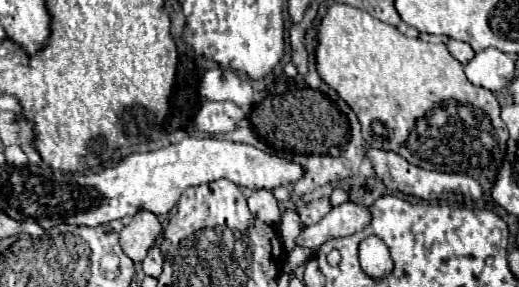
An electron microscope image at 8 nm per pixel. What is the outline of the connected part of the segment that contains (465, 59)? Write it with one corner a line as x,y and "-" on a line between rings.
449,39
447,41
447,47
449,47
449,53
459,59
463,65
469,63
473,57
475,57
475,51
471,49
469,43
463,43
463,41
457,41
457,39

